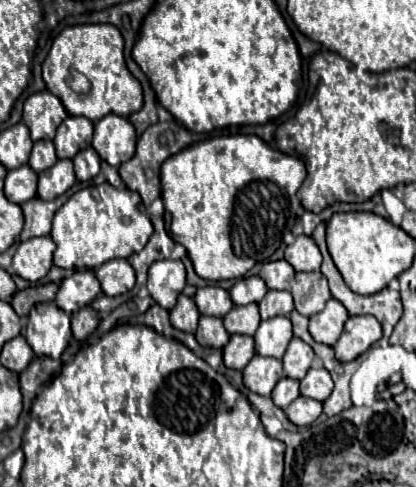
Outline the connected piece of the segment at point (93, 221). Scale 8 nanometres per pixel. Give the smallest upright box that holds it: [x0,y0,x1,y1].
[51,182,153,270]

